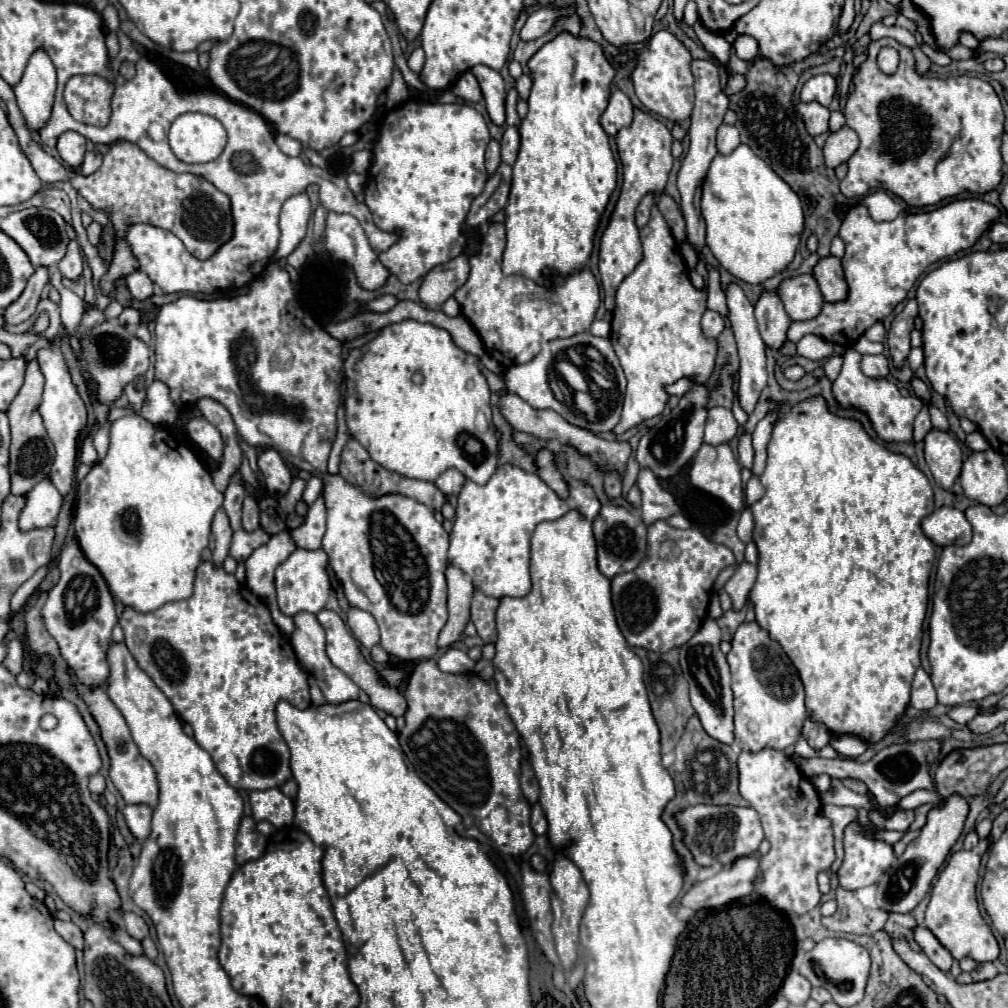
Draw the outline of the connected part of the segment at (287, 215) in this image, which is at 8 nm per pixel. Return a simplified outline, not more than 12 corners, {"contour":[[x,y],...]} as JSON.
{"contour":[[307,194],[291,196],[281,210],[275,260],[287,258],[307,230]]}

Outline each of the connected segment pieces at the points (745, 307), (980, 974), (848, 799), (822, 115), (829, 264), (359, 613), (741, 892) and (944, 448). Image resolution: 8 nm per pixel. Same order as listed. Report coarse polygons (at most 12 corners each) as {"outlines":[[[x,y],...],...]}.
{"outlines":[[[737,284],[727,290],[739,348],[739,402],[751,414],[767,384],[765,344],[753,304]],[[993,962],[977,964],[973,980],[989,980],[999,974]],[[839,780],[821,794],[823,804],[875,810],[867,796],[855,794]],[[817,102],[799,104],[811,136],[829,130],[829,110]],[[825,256],[813,278],[827,302],[847,298],[841,258]],[[351,608],[347,626],[365,646],[379,644],[379,628],[375,618]],[[735,860],[685,892],[679,906],[719,908],[753,892],[759,860]],[[931,428],[925,460],[947,490],[961,472],[963,454],[949,432]]]}

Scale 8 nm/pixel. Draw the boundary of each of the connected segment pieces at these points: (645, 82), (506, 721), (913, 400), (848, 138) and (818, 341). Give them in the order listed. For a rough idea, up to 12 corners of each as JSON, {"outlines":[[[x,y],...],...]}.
{"outlines":[[[669,32],[639,52],[641,104],[683,122],[693,110],[689,50]],[[421,660],[401,748],[463,818],[521,856],[535,840],[519,732],[495,684]],[[843,354],[833,396],[857,408],[885,442],[911,442],[917,396],[865,376],[861,354]],[[849,126],[831,132],[825,166],[837,168],[855,154],[859,136]],[[809,334],[799,340],[797,354],[825,360],[831,348],[823,338]]]}

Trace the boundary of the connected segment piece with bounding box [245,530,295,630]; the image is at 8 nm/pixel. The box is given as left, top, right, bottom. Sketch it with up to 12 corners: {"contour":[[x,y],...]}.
{"contour":[[283,530],[247,560],[247,588],[265,600],[277,628],[293,618],[275,608],[275,568],[295,552]]}

